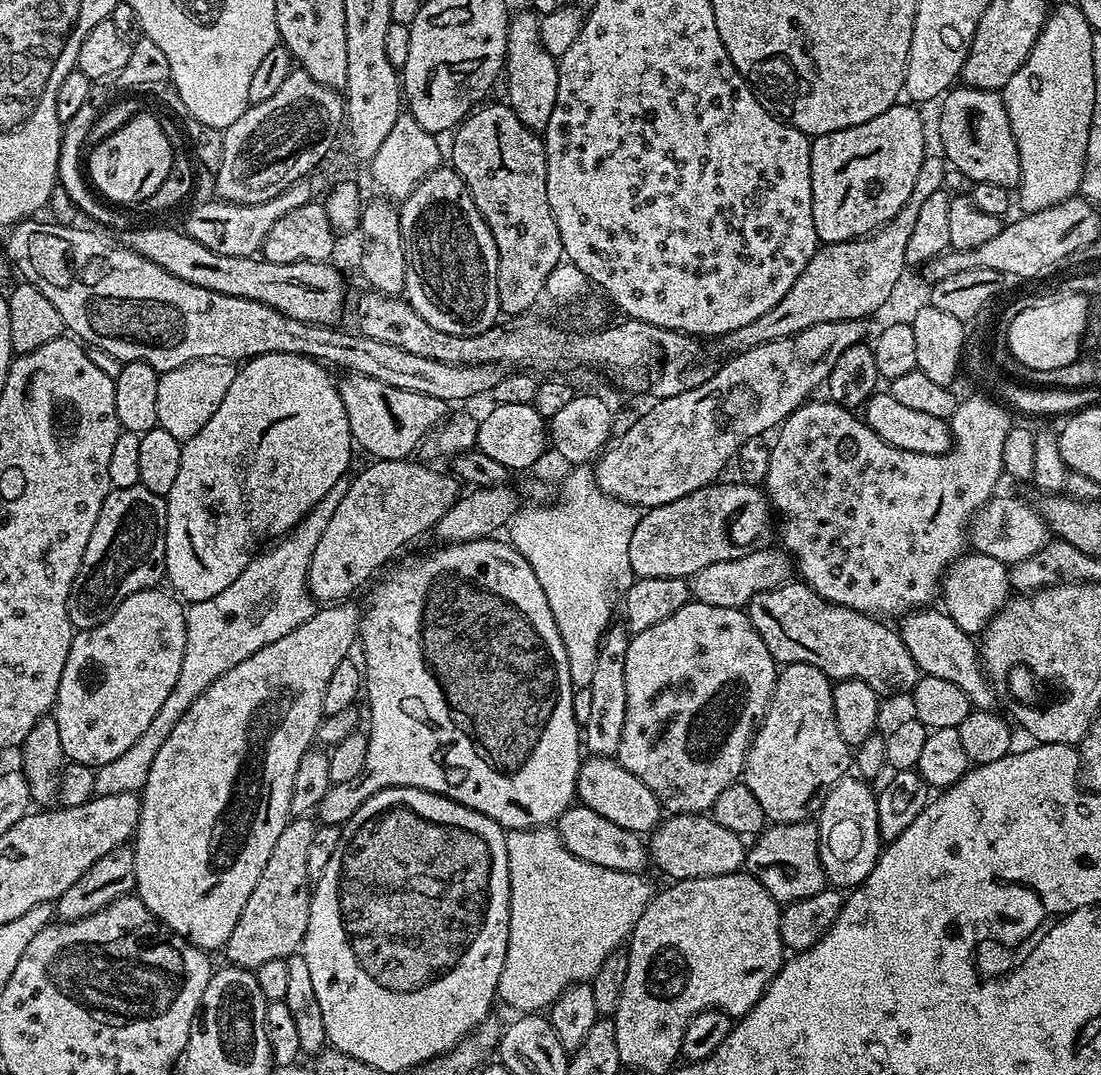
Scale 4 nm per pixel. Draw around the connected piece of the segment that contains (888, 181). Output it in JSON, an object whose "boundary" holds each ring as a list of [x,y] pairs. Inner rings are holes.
{"boundary":[[[897,102],[870,122],[811,141],[810,190],[817,241],[837,244],[870,236],[906,206],[926,155],[924,120],[916,108]]]}

